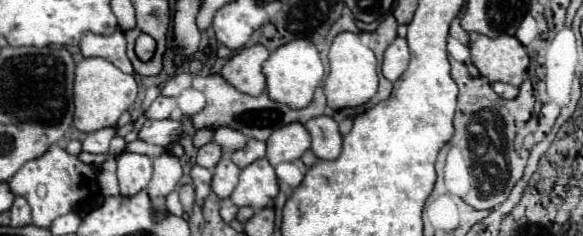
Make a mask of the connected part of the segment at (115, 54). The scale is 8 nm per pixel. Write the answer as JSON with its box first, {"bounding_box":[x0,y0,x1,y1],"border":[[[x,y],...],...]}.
{"bounding_box":[79,30,133,74],"border":[[[117,30],[109,36],[99,36],[99,34],[93,34],[93,32],[85,32],[85,36],[81,36],[79,48],[81,48],[81,54],[85,58],[99,56],[99,58],[109,60],[113,66],[117,66],[125,74],[133,74],[131,62],[125,54],[125,38],[123,38],[121,30]]]}

